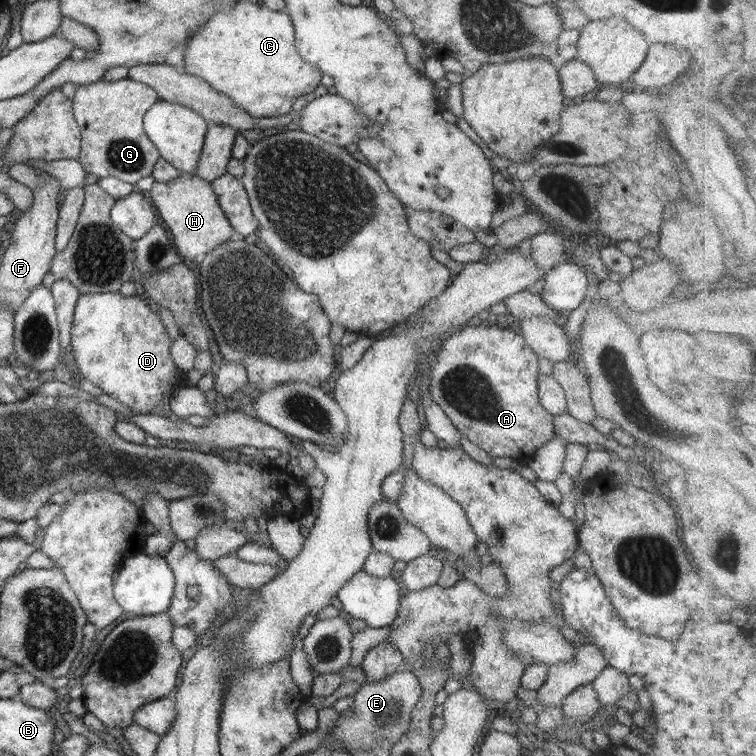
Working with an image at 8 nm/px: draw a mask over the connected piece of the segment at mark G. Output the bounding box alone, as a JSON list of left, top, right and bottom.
[71,78,160,186]

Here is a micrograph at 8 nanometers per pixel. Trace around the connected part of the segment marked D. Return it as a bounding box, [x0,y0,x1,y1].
[70,291,188,414]

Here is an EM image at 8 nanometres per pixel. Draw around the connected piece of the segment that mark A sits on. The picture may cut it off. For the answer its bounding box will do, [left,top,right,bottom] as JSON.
[429,322,554,462]

